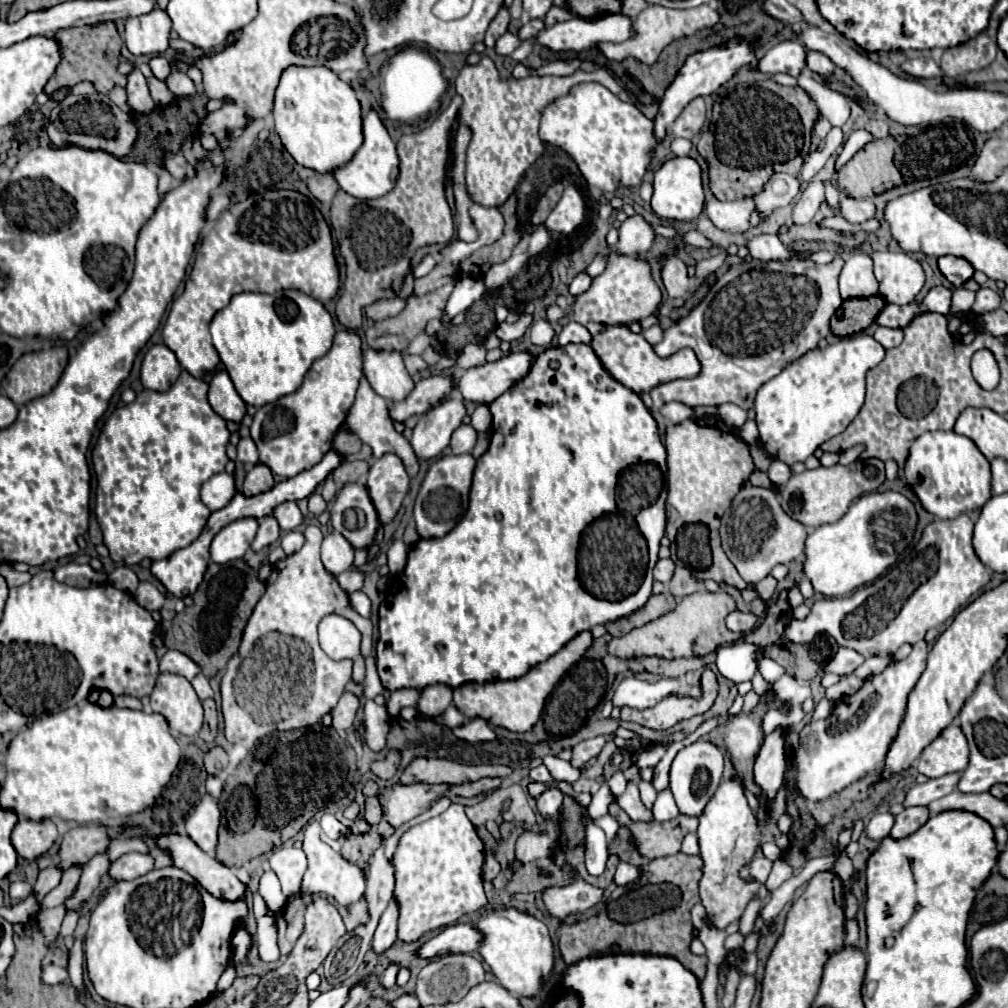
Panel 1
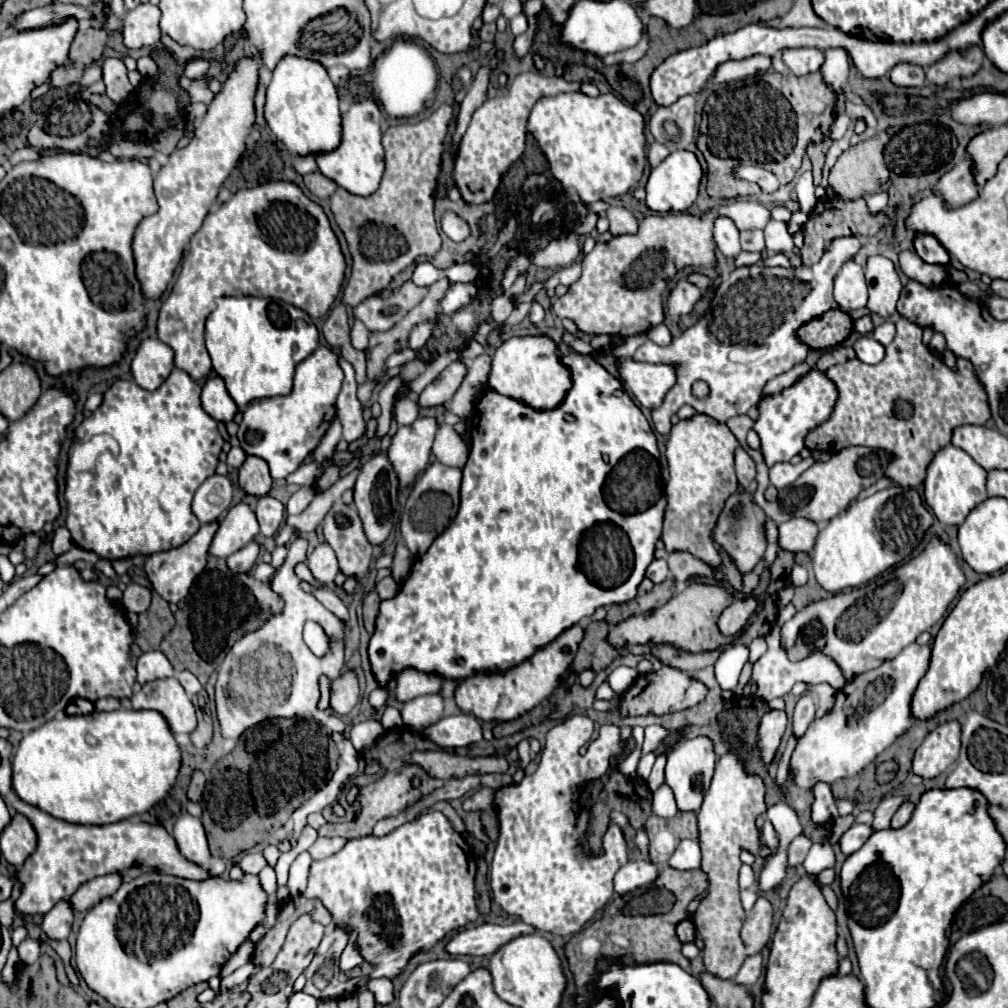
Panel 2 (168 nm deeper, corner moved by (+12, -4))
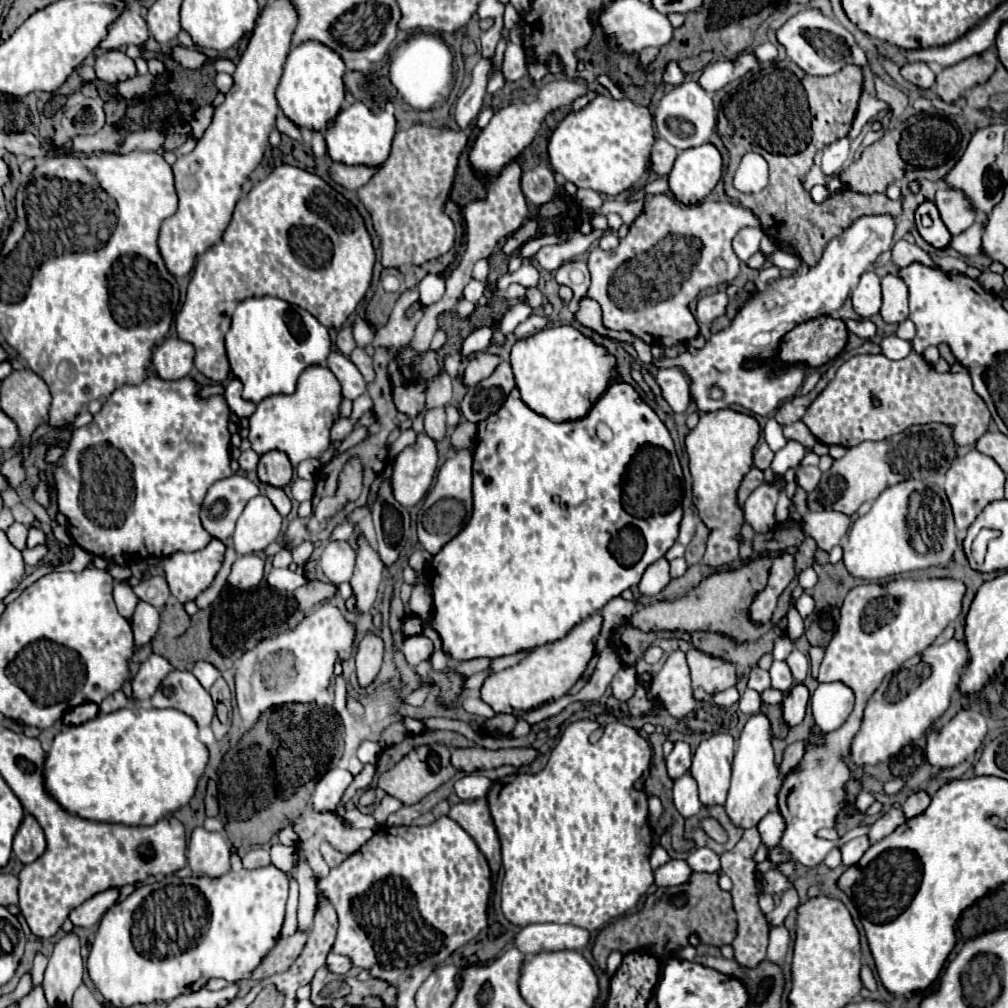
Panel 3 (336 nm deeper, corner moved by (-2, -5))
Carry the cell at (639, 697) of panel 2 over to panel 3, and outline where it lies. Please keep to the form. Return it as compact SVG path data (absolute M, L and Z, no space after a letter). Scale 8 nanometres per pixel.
M694 647L686 653L686 657L692 673L694 697L698 701L710 701L714 693L736 685L738 669L734 663L722 661L720 657L710 657L708 653L698 653Z

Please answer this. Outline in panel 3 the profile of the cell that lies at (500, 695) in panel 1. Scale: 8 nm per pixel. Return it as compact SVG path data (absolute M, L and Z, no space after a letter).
M594 613L594 617L588 617L586 621L578 623L566 637L562 637L562 641L542 645L530 651L518 665L492 673L482 687L482 699L496 713L530 711L540 707L542 703L560 699L584 675L590 659L594 657L594 647L596 647L596 637L600 635L600 627L602 627L602 615Z

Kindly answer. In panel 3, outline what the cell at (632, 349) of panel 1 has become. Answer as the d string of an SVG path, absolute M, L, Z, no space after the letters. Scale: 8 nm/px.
M660 369L656 373L656 383L662 387L664 399L674 409L674 413L686 411L690 405L690 385L688 379L678 369Z

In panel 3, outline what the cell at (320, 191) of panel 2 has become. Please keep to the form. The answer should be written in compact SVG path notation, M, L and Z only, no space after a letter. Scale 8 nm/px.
M332 163L332 167L330 167L332 179L346 189L360 189L362 185L366 185L370 181L370 177L376 171L378 169L366 169L366 165L338 165L338 163Z

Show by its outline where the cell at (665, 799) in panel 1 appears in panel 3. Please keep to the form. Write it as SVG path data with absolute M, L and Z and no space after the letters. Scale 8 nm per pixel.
M684 773L674 781L674 805L682 817L694 817L700 813L700 799L698 799L698 785L694 785L694 777Z

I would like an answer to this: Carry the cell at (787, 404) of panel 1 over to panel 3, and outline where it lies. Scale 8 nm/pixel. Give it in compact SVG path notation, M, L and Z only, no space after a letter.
M890 335L880 341L880 347L888 359L904 359L912 351L912 341L902 341L900 337Z

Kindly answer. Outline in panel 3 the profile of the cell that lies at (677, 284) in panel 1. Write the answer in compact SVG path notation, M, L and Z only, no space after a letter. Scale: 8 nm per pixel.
M718 291L718 293L714 293L714 295L702 297L702 299L698 301L696 321L698 321L700 325L710 327L716 317L720 317L720 315L726 313L726 305L728 305L728 299L726 299L726 293L724 293L724 291Z

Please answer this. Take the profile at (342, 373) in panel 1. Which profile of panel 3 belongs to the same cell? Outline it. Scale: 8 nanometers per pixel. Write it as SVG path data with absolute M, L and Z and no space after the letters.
M312 365L300 379L298 389L292 395L270 395L258 403L258 409L250 417L250 443L258 455L272 449L288 453L294 467L300 461L320 457L330 445L330 427L338 419L338 407L342 401L342 387L328 367Z

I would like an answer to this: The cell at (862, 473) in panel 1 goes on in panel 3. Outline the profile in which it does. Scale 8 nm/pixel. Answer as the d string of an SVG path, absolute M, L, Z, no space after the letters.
M922 425L908 429L908 441L904 437L888 437L882 441L864 441L850 447L846 455L834 461L832 469L822 473L820 485L808 495L810 509L834 509L846 515L854 515L864 501L874 501L884 489L906 481L924 479L936 473L946 473L956 461L956 445L950 425Z

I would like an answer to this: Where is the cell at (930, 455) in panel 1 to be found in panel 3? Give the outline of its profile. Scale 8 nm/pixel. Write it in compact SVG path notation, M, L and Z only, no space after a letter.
M968 449L966 455L958 457L958 461L946 471L944 489L950 499L952 511L954 511L956 527L960 531L966 531L988 503L992 503L996 499L1004 499L1004 481L1006 481L1006 473L988 455L982 455L976 449Z

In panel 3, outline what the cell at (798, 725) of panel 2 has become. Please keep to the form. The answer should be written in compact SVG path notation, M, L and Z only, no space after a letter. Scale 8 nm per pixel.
M798 741L798 743L792 743L792 745L786 747L784 757L782 757L782 763L778 765L778 771L780 771L782 775L790 773L790 771L800 763L800 759L802 759L802 755L804 755L806 743L808 743L808 741Z

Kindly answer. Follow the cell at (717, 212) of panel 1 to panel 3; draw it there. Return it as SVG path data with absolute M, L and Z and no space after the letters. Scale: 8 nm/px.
M746 227L740 229L732 241L734 253L738 255L740 261L748 261L760 247L760 239L762 239L762 229L754 229L754 227Z

